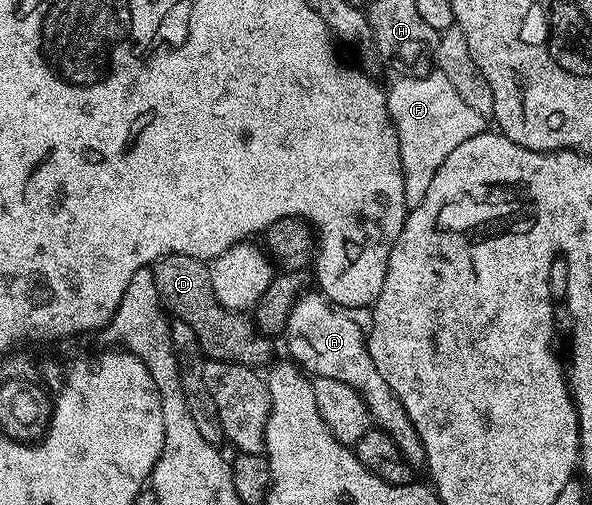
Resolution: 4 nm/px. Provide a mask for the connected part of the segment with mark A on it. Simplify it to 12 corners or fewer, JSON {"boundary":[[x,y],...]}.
{"boundary":[[321,292],[288,315],[289,356],[340,379],[371,422],[418,467],[426,460],[408,411],[380,379],[367,334]]}

